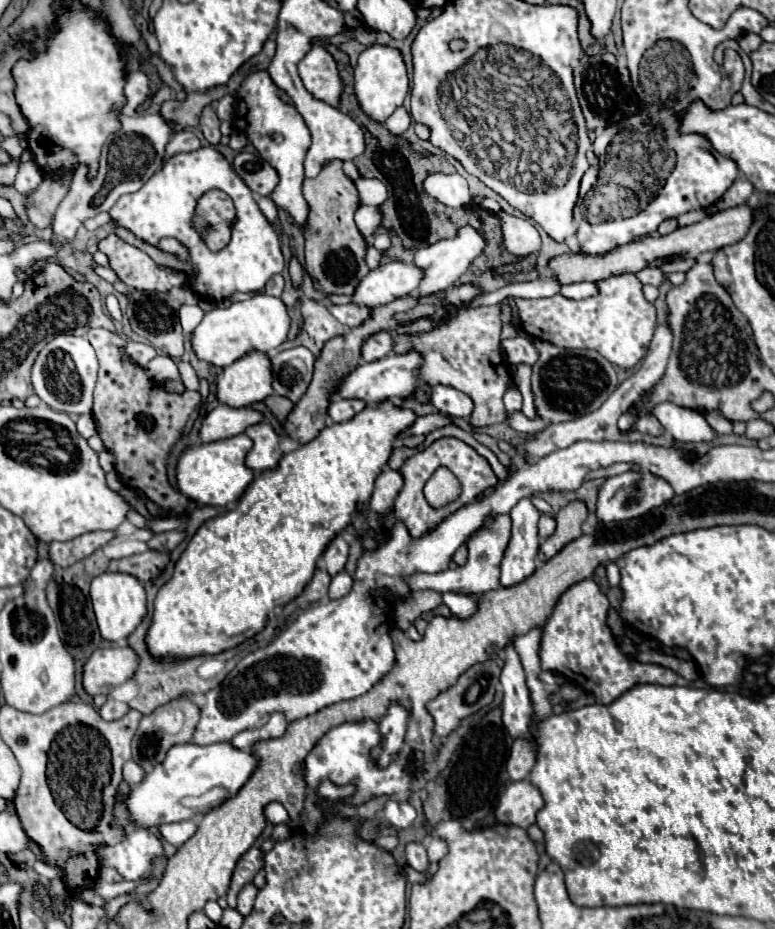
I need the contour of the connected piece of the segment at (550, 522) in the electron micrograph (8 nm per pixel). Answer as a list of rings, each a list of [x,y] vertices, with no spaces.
[[[542,513],[538,527],[540,527],[540,537],[546,539],[548,535],[552,535],[552,531],[554,531],[554,527],[556,527],[556,519],[554,519],[552,515],[548,515],[548,513]]]

